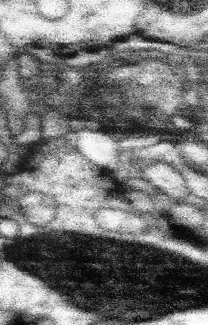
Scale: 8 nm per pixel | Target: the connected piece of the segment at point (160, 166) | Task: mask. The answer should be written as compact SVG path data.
M156 162L152 166L144 168L142 174L154 188L158 188L160 192L174 196L174 198L182 198L188 192L188 186L184 184L184 176L182 172L176 170L176 166L170 166L166 162Z

